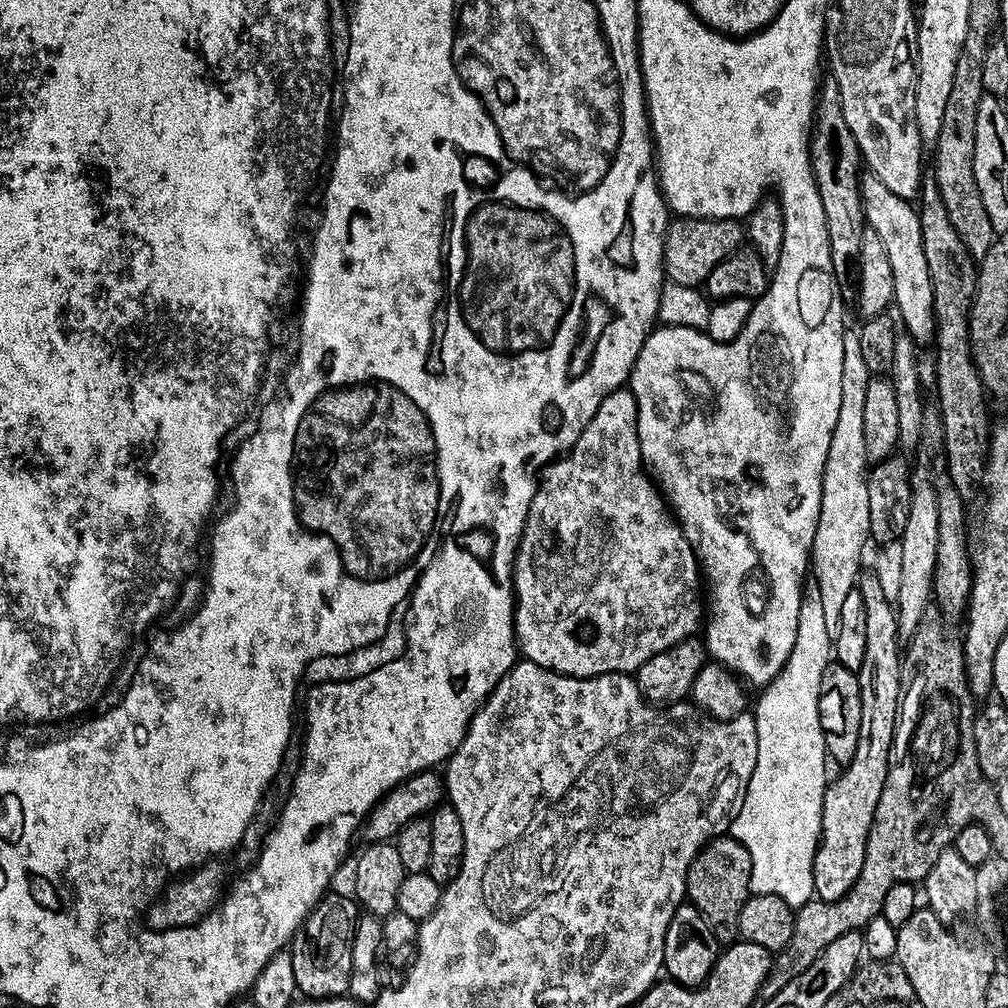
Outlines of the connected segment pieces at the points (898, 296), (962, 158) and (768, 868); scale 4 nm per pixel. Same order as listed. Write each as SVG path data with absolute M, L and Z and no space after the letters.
M871 174L861 175L860 197L864 207L864 223L874 228L889 258L893 275L894 308L900 311L900 316L904 319L903 327L912 340L931 341L937 329L936 310L930 270L926 266L926 250L922 250L919 211L914 207L913 201L903 200Z
M956 66L954 86L950 86L950 99L946 102L946 114L942 114L942 130L934 145L934 175L938 182L938 194L942 194L942 206L946 206L946 214L950 216L950 222L954 222L954 230L958 230L958 238L962 238L968 253L974 258L984 256L998 235L990 226L986 206L982 206L978 182L974 182L974 118L978 114L981 95L980 68Z
M796 639L780 673L763 685L764 693L754 709L758 734L754 772L748 780L742 810L732 819L730 829L730 835L750 854L752 892L776 895L793 910L814 896L812 862L820 841L824 790L830 780L824 765L818 690L834 644L831 639L804 639Z

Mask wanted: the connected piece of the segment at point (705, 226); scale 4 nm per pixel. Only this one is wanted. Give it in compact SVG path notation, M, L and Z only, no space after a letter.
M676 218L664 235L664 274L673 284L700 288L707 281L710 270L745 243L746 228L736 218Z

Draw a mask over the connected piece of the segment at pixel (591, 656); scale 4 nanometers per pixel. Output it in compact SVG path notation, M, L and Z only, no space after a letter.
M631 387L619 388L608 395L602 406L598 406L594 418L590 418L586 430L582 430L576 445L543 469L542 479L537 483L536 493L530 502L528 517L524 520L524 532L520 536L520 544L516 547L516 559L512 562L512 591L519 655L538 666L549 668L551 672L561 672L567 676L635 673L650 658L670 650L675 644L695 637L699 628L701 631L702 621L706 616L706 600L702 595L702 569L696 559L696 551L684 537L684 532L670 511L665 497L654 483L653 477L646 471L638 436L638 402Z

